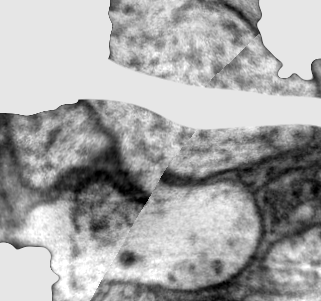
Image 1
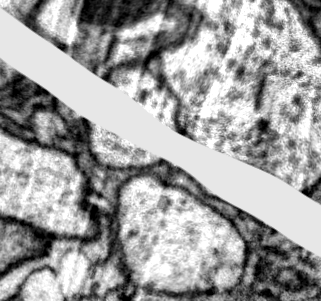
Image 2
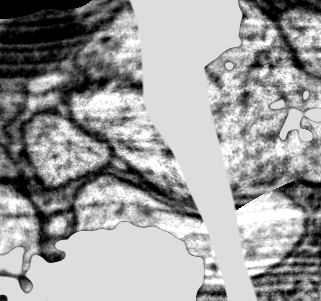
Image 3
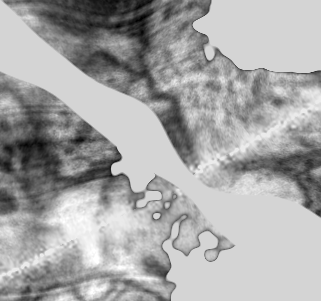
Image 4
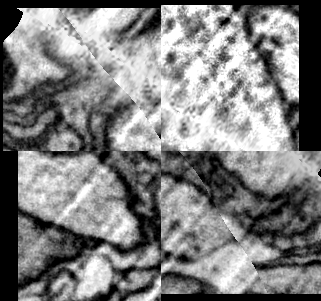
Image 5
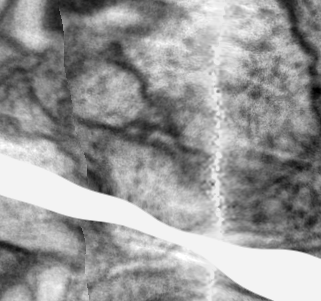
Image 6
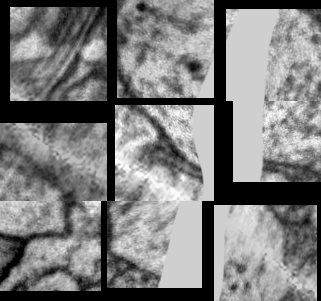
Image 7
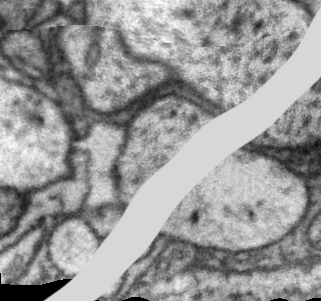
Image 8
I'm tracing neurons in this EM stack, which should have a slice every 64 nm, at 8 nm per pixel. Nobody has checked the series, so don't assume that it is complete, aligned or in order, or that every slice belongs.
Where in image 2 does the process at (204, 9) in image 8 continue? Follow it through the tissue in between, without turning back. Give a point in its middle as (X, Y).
(255, 75)

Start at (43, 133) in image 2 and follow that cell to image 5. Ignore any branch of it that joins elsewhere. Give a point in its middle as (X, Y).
(62, 143)

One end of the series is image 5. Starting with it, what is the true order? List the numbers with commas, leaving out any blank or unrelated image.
5, 6, 2, 3, 7, 8, 4, 1

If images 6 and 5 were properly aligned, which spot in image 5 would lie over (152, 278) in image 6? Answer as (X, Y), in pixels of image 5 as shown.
(185, 281)

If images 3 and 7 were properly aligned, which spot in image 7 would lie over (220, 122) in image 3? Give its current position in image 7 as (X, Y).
(278, 109)

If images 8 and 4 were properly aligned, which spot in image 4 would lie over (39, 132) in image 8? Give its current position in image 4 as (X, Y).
(9, 213)

